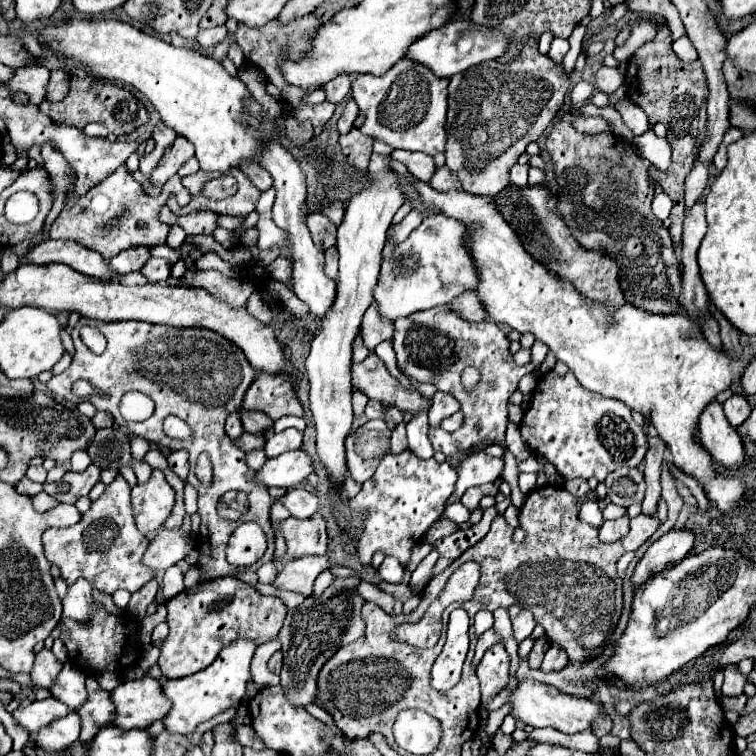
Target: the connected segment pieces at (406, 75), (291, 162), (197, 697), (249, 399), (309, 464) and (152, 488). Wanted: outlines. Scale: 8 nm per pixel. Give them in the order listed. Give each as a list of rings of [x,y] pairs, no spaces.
[[[403,59],[381,77],[357,75],[351,83],[351,91],[355,103],[367,115],[361,125],[361,133],[371,139],[385,141],[393,149],[421,151],[427,155],[441,153],[447,141],[447,85],[449,79],[439,79],[431,71],[423,69],[423,65]]]
[[[271,143],[271,149],[267,149],[267,157],[259,161],[263,169],[267,169],[273,177],[273,187],[277,191],[275,205],[273,205],[273,221],[277,223],[279,229],[287,233],[287,239],[291,243],[291,259],[293,259],[293,279],[295,279],[295,289],[297,297],[309,305],[309,311],[315,317],[323,317],[323,313],[331,307],[331,301],[335,299],[335,281],[329,279],[323,273],[325,267],[325,255],[315,247],[309,229],[307,229],[307,207],[305,207],[305,175],[299,167],[299,163],[293,159],[293,155],[281,145],[281,143]]]
[[[239,639],[231,645],[227,645],[207,669],[203,669],[195,675],[189,675],[189,677],[181,677],[181,679],[163,679],[161,691],[171,701],[171,709],[163,717],[165,729],[169,733],[191,735],[199,723],[211,719],[213,715],[217,715],[221,711],[227,711],[233,705],[237,705],[245,695],[247,683],[251,681],[249,663],[253,659],[255,647],[257,645],[253,641]]]
[[[261,373],[245,395],[245,409],[261,409],[269,417],[295,415],[303,417],[303,407],[295,395],[289,373]]]
[[[297,449],[267,459],[265,465],[255,473],[255,481],[265,487],[293,489],[297,483],[305,481],[309,473],[313,473],[313,461],[303,449]]]
[[[153,469],[149,481],[143,485],[135,485],[131,491],[131,507],[137,529],[143,535],[161,529],[161,525],[165,523],[173,509],[173,503],[175,503],[173,487],[165,481],[161,469]]]

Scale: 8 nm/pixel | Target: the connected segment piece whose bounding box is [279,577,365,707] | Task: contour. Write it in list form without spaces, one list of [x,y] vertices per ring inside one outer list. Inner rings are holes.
[[[335,579],[319,597],[305,597],[305,601],[287,611],[285,625],[279,633],[283,651],[281,687],[293,707],[307,707],[317,703],[317,677],[321,667],[343,647],[357,641],[365,633],[361,607],[365,599],[357,593],[359,579]]]

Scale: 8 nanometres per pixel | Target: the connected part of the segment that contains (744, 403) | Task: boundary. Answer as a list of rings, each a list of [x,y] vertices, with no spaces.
[[[731,397],[731,399],[727,399],[727,401],[723,403],[723,409],[725,409],[727,421],[729,421],[733,427],[737,427],[737,425],[741,425],[741,423],[749,417],[749,413],[751,413],[751,403],[747,401],[747,397]]]

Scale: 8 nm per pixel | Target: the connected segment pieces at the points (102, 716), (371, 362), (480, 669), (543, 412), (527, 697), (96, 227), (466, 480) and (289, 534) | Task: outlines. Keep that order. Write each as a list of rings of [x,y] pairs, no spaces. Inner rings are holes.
[[[87,677],[87,701],[77,709],[81,719],[81,741],[89,743],[95,733],[109,725],[115,717],[115,705],[111,705],[111,693],[99,689],[93,677]]]
[[[371,353],[363,363],[353,365],[353,387],[363,391],[369,399],[383,401],[385,405],[393,405],[403,413],[417,415],[421,411],[429,411],[431,399],[421,395],[417,389],[405,389],[401,383],[387,371],[385,363]]]
[[[501,643],[489,647],[477,665],[477,677],[481,681],[481,701],[491,701],[509,683],[509,653]]]
[[[549,371],[539,379],[533,391],[531,405],[523,421],[519,423],[519,429],[527,447],[533,453],[549,459],[565,479],[597,477],[599,481],[603,481],[611,471],[619,467],[637,467],[643,461],[647,451],[647,437],[643,433],[643,427],[633,421],[631,409],[623,405],[619,399],[601,397],[599,393],[591,393],[589,389],[583,389],[583,385],[575,381],[575,375],[571,371],[567,371],[565,375],[557,375]]]
[[[519,679],[515,689],[511,689],[509,703],[511,703],[511,715],[523,721],[525,725],[553,727],[563,733],[577,733],[577,731],[591,729],[591,723],[603,713],[603,705],[599,701],[565,695],[565,693],[559,693],[555,687],[533,679]]]
[[[121,165],[111,177],[107,177],[103,183],[99,183],[87,195],[79,197],[79,201],[73,207],[65,209],[51,225],[49,235],[51,235],[51,239],[75,241],[87,249],[93,249],[93,251],[101,253],[105,261],[113,259],[119,251],[123,251],[131,245],[149,245],[149,247],[165,245],[165,239],[169,235],[169,225],[159,221],[159,211],[167,203],[169,196],[177,196],[182,190],[181,179],[175,174],[165,182],[159,196],[145,195],[145,193],[141,193],[141,185],[127,173],[125,165]],[[123,211],[127,213],[127,217],[123,219],[123,225],[119,225],[119,229],[107,229],[107,221],[111,221],[111,217],[119,217],[119,213],[123,213]],[[139,221],[145,221],[147,227],[139,229],[137,227]]]
[[[477,451],[471,455],[465,455],[457,467],[459,479],[455,485],[453,495],[449,497],[446,505],[455,503],[461,499],[461,495],[475,485],[483,485],[483,483],[493,483],[501,477],[503,473],[503,459],[491,457],[485,451]]]
[[[319,513],[305,521],[289,517],[287,521],[283,521],[281,531],[287,543],[287,555],[281,561],[277,561],[277,565],[283,565],[283,561],[291,561],[291,557],[325,555],[327,551],[325,519]]]

